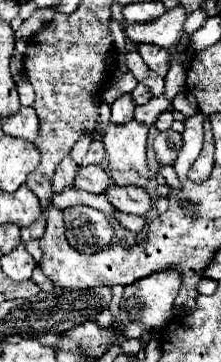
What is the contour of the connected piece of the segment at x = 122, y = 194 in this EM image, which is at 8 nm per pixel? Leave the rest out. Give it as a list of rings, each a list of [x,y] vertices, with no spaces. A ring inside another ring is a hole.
[[[111,185],[103,191],[103,195],[109,199],[109,203],[123,211],[123,213],[133,213],[133,215],[147,215],[151,209],[151,197],[145,189],[141,187],[119,187]]]

